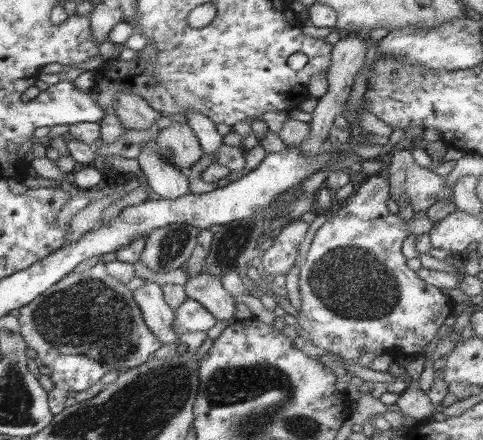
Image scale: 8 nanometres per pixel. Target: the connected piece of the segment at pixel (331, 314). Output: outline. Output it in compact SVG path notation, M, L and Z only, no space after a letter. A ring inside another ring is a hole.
M381 174L372 175L364 184L354 191L344 203L341 204L338 214L327 220L320 228L315 232L314 238L311 243L311 247L308 252L308 257L304 266L300 266L299 278L299 292L302 301L302 309L298 312L298 323L302 327L302 331L299 336L307 338L312 341L312 344L332 352L332 356L340 356L348 364L358 363L358 359L362 354L366 352L373 352L376 355L383 355L384 353L392 354L394 358L400 355L414 355L419 356L425 354L426 346L429 342L432 342L436 338L438 329L442 326L444 320L448 316L452 316L456 303L450 300L440 289L436 286L426 284L417 272L414 272L412 268L408 268L407 259L402 254L401 246L403 240L410 234L428 234L434 223L426 213L415 213L413 218L404 220L398 215L393 214L388 209L386 202L389 198L389 179L382 177Z

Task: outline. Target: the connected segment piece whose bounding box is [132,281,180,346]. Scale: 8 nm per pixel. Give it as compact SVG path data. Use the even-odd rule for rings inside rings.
M147 281L133 292L132 297L140 307L143 321L162 345L166 346L179 340L180 335L173 331L175 310L166 304L162 286Z

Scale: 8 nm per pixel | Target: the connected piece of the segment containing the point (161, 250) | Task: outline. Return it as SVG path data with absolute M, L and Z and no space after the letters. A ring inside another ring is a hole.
M173 222L152 229L145 237L145 249L140 263L156 273L182 268L197 245L198 227Z

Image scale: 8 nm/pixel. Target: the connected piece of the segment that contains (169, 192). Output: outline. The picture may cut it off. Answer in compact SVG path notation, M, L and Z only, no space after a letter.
M148 142L137 158L150 188L163 199L176 199L188 194L187 173L164 160L157 153L155 142Z

